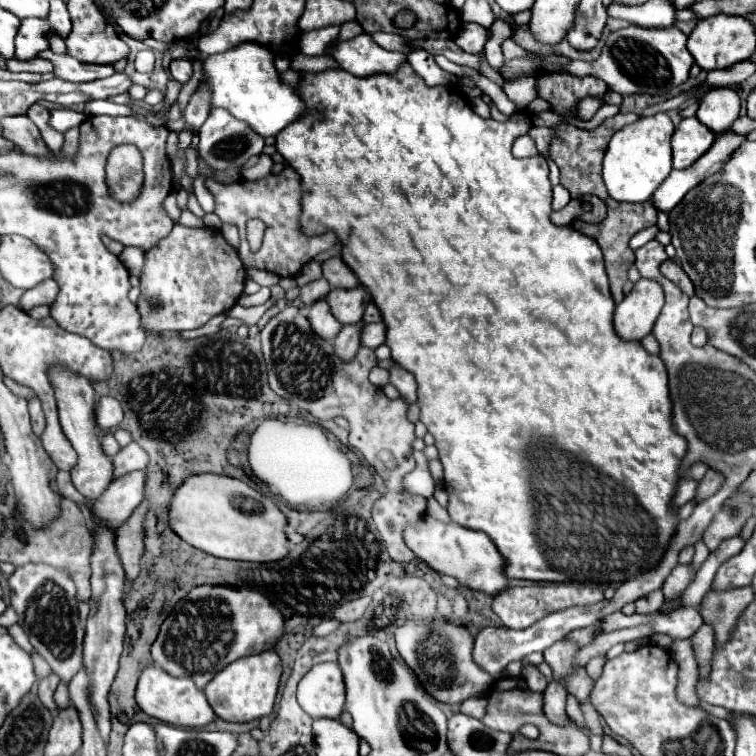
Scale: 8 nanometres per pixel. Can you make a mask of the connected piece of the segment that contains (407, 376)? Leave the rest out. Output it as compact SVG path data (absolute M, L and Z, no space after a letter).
M395 365L395 367L391 369L391 377L389 377L389 381L401 391L401 395L405 397L407 403L417 401L417 395L415 395L415 391L417 391L417 383L415 383L415 377L413 377L409 371L405 371L403 367Z

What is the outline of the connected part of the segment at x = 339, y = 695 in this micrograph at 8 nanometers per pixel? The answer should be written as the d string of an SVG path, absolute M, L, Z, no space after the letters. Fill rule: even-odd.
M319 663L299 681L297 701L313 719L339 719L345 709L345 685L337 663Z

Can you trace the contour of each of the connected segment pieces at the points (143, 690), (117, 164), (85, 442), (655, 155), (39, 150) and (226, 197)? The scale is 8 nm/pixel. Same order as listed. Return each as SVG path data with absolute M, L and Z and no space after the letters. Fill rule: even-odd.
M147 667L141 673L139 683L137 683L137 691L135 691L135 701L141 707L141 711L145 711L149 717L153 717L161 723L177 725L177 727L199 729L199 727L205 727L207 723L211 723L215 719L215 713L213 713L211 705L207 703L203 691L197 689L191 679L171 677L159 667Z
M117 145L107 159L107 185L117 201L133 201L143 185L143 157L135 145Z
M55 367L51 369L51 383L55 385L55 397L57 397L57 407L61 409L59 421L63 427L63 433L67 435L67 439L71 441L73 449L79 455L77 465L71 469L71 479L75 489L89 501L97 501L99 495L103 495L103 491L107 489L107 485L115 479L113 473L113 463L109 457L105 457L103 449L99 447L99 433L97 433L97 425L95 425L95 391L93 385L75 373L69 373L67 369Z
M655 113L651 117L639 117L635 123L625 125L613 135L603 161L603 181L607 185L609 195L615 201L627 203L651 201L655 189L659 189L659 185L671 173L669 139L673 135L673 129L675 127L667 113Z
M27 115L5 117L1 119L1 125L3 125L3 137L13 141L23 153L35 157L53 157L53 153L41 139L37 127L27 119Z
M285 165L285 169L279 175L269 175L259 181L239 181L231 185L209 181L207 187L211 189L215 197L215 213L223 223L231 223L239 229L241 245L239 245L239 257L245 263L245 267L255 269L267 269L279 277L295 277L305 263L309 263L315 255L329 251L337 243L337 235L333 231L321 233L321 235L305 235L299 219L301 219L301 177ZM237 211L237 213L235 213ZM243 211L243 213L241 213ZM248 219L261 219L267 229L263 237L263 247L253 253L247 245L246 223Z

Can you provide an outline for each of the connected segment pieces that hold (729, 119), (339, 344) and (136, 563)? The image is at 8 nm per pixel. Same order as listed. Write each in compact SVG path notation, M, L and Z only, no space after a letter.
M721 87L721 89L713 89L709 91L697 109L697 119L707 125L715 135L731 129L733 121L739 115L739 107L741 107L741 99L735 91Z
M365 321L353 323L353 325L343 325L341 331L335 335L335 353L339 357L353 359L359 345L361 345L361 329L365 327Z
M143 499L141 505L133 511L133 515L129 517L129 521L125 521L119 529L117 529L117 551L121 555L125 573L127 573L127 581L133 581L139 571L141 571L141 559L143 559L143 517L147 515L149 509L149 501Z

